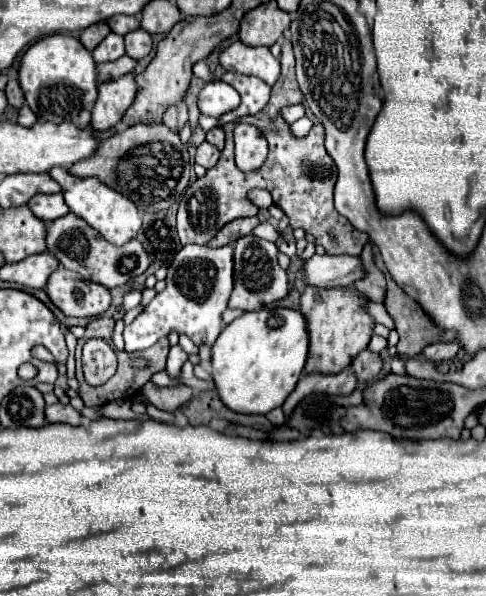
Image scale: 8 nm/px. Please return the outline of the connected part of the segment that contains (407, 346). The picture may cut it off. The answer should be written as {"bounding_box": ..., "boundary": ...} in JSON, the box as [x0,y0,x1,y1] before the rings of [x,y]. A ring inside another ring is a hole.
{"bounding_box":[385,277,455,359],"boundary":[[[387,277],[387,295],[385,307],[391,319],[395,321],[395,331],[399,333],[397,355],[401,359],[413,359],[421,353],[423,347],[439,341],[455,341],[455,333],[437,329],[423,309],[407,297],[393,281]]]}

